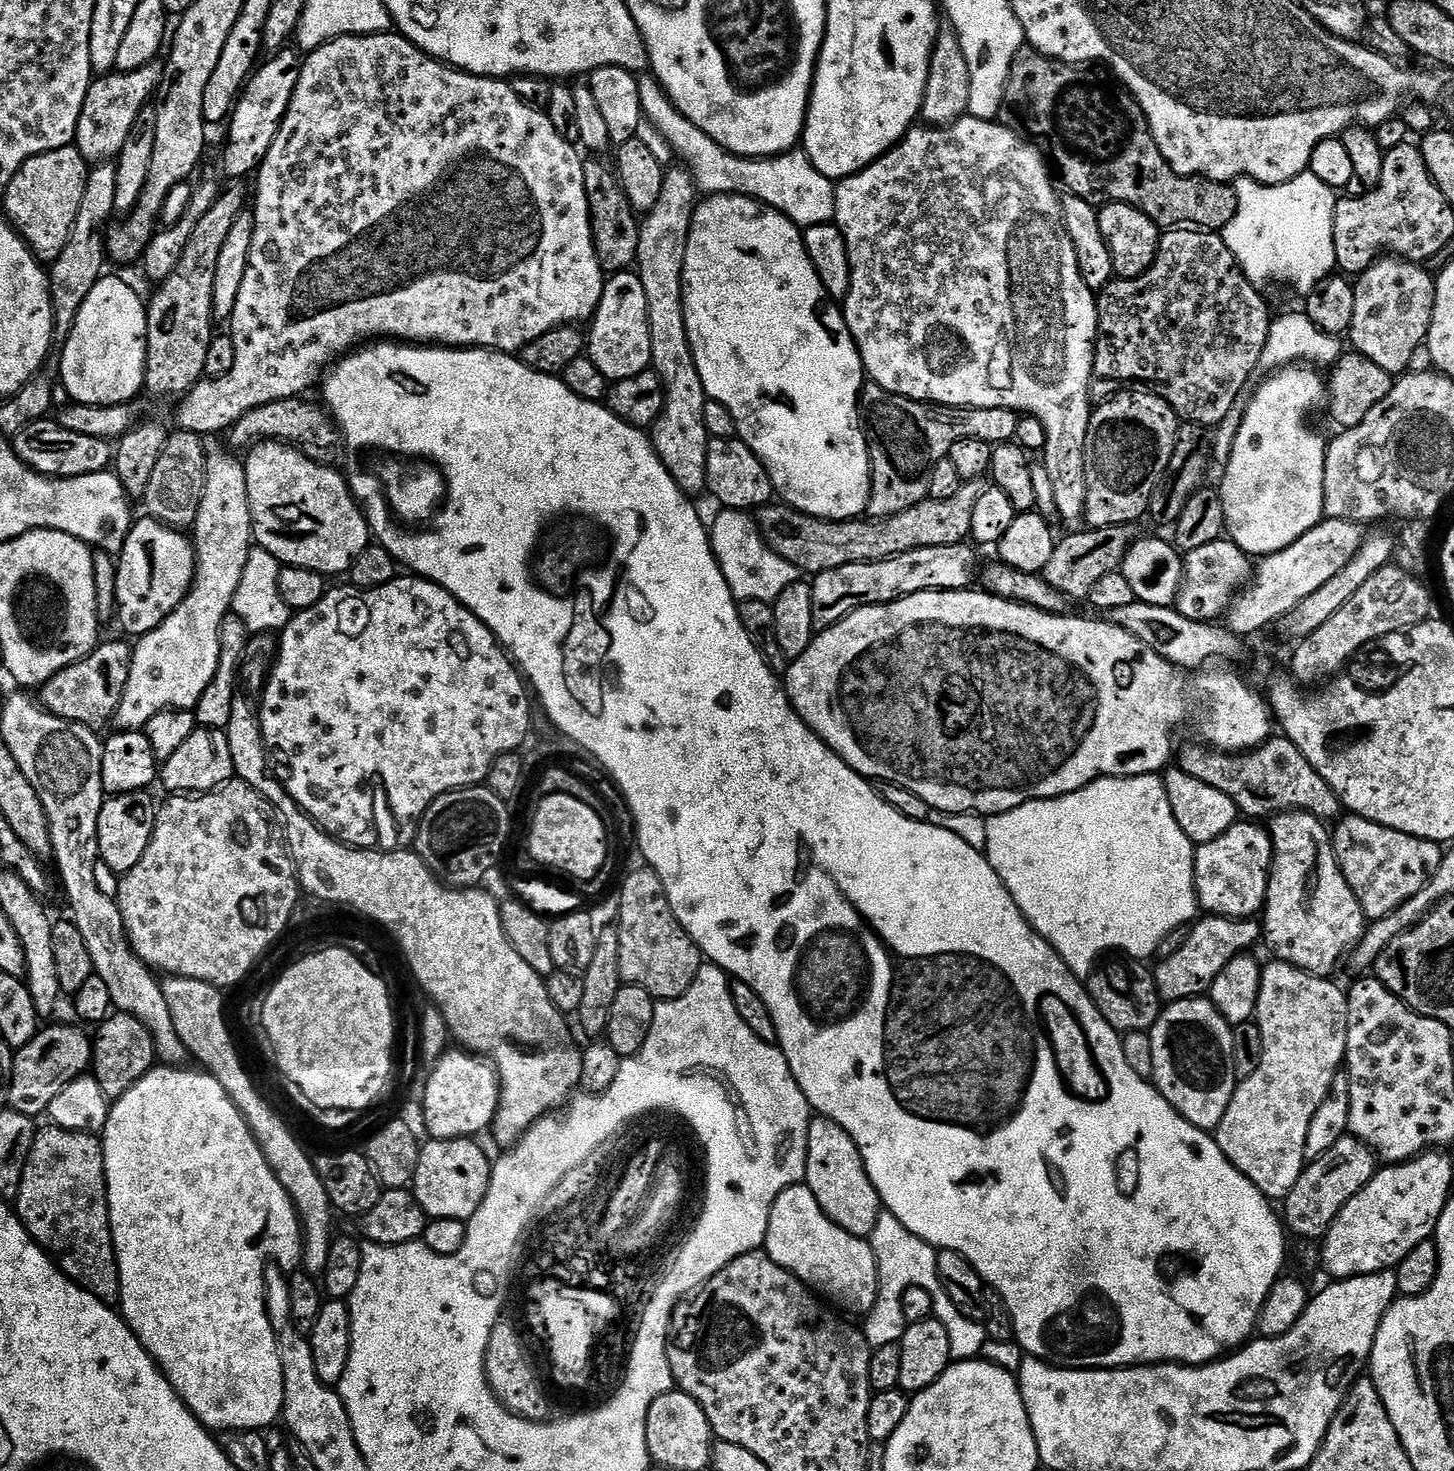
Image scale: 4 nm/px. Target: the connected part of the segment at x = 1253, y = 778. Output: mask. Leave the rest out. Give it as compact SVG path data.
M1270 738L1259 748L1243 754L1229 754L1213 750L1208 746L1188 748L1178 756L1178 766L1186 774L1198 778L1198 782L1206 782L1206 786L1214 786L1214 790L1222 790L1230 802L1234 802L1237 813L1244 818L1271 818L1281 812L1305 812L1314 818L1332 822L1341 815L1342 805L1336 792L1302 758L1302 750L1294 746L1287 738Z

